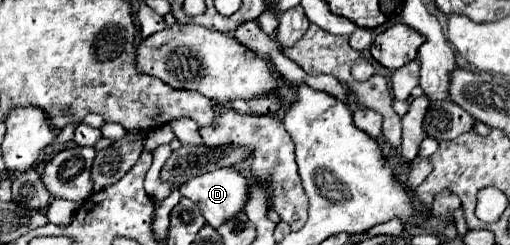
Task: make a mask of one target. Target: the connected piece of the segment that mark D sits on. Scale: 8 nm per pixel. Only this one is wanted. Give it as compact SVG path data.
M219 168L219 170L213 170L213 172L209 172L209 174L203 174L203 176L199 176L199 178L193 178L191 182L179 186L179 190L181 190L181 194L183 194L185 198L193 200L193 202L199 206L203 218L205 218L207 224L213 226L213 228L219 228L219 226L223 226L225 222L229 222L231 218L235 218L235 216L245 208L245 204L247 204L247 200L249 200L247 180L245 180L245 176L243 176L241 172L237 172L235 168Z

